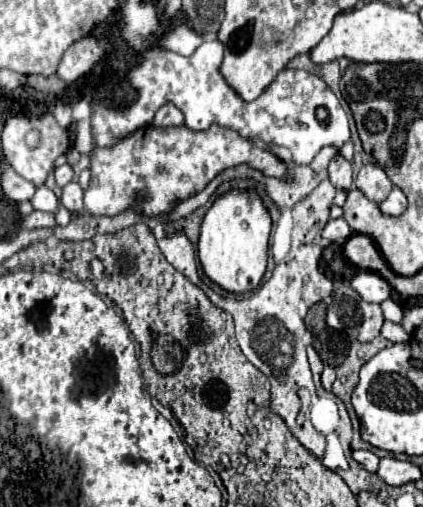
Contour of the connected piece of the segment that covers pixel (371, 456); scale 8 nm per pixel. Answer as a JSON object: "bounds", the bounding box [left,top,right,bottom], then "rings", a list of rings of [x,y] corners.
{"bounds":[352,450,378,472],"rings":[[[354,450],[352,452],[352,458],[356,462],[360,462],[370,472],[376,472],[378,470],[378,456],[374,452],[370,452],[370,450]]]}

